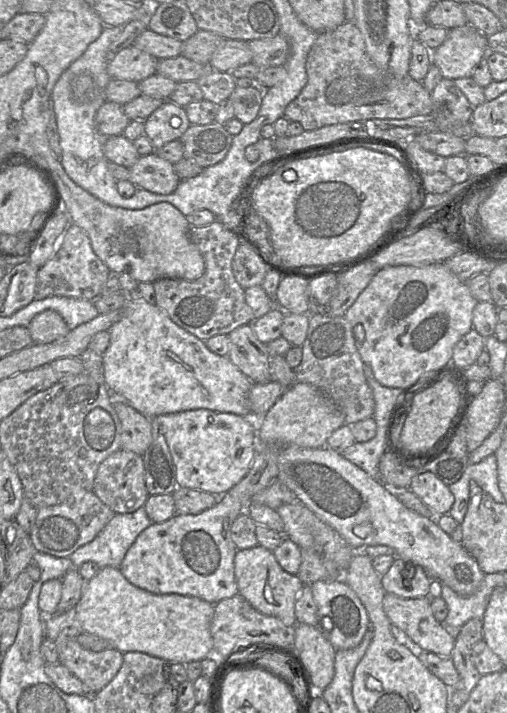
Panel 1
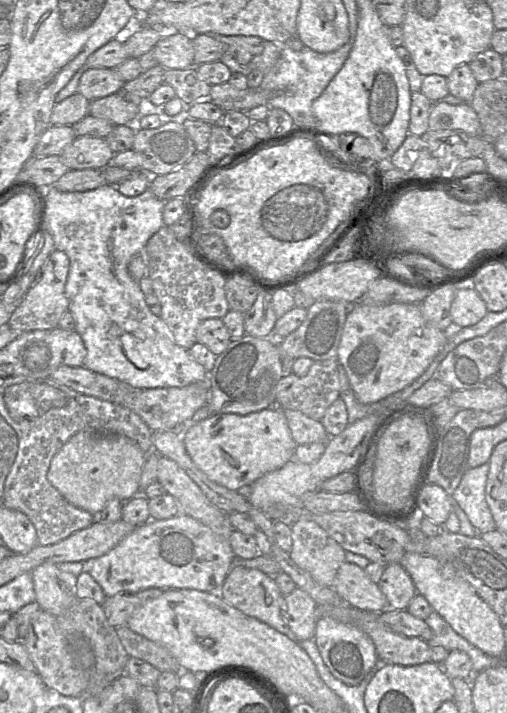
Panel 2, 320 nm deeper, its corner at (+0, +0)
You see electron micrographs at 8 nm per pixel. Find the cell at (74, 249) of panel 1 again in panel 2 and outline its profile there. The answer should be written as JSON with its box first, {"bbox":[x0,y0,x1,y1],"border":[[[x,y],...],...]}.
{"bbox":[8,249,69,333],"border":[[[55,249],[43,264],[34,283],[25,293],[20,303],[16,307],[12,307],[8,326],[17,333],[58,327],[61,317],[69,310],[69,301],[65,295],[69,268],[68,256],[63,251]]]}

